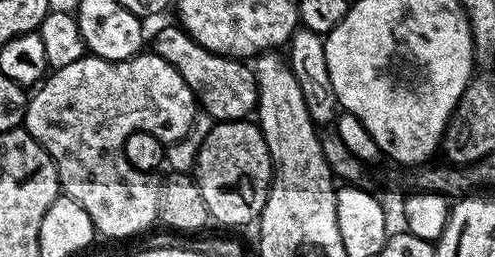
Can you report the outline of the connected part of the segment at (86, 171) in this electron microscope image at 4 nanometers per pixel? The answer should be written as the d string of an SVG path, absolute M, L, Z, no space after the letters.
M138 53L130 59L101 59L95 54L86 54L85 58L74 61L72 65L56 68L28 96L25 104L24 130L53 159L64 198L74 199L83 205L83 209L87 209L87 217L91 217L94 232L109 239L129 239L158 222L158 176L148 171L137 171L131 161L127 161L127 137L136 131L146 131L159 137L166 145L174 144L192 129L199 111L192 89L180 73L163 57L145 54Z

